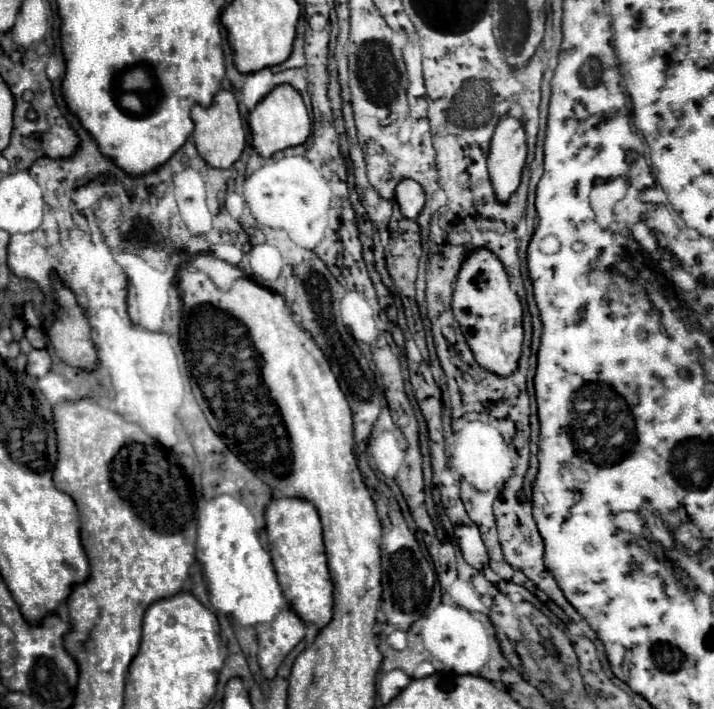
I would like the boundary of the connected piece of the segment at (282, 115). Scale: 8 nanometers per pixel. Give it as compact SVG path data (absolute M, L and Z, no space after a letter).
M281 84L271 90L249 114L249 128L253 134L253 146L263 156L269 158L279 150L299 146L307 140L312 132L312 118L309 115L301 94L289 86Z

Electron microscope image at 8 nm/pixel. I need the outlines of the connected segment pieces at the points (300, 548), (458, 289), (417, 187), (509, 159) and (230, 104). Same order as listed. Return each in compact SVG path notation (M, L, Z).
M279 498L271 500L271 504L267 506L265 520L267 520L269 554L283 596L305 624L315 624L317 628L327 626L333 608L333 584L327 570L327 558L325 558L323 534L317 510L313 508L313 504L301 498Z
M477 248L465 258L453 292L453 314L479 366L501 378L517 370L523 346L521 302L509 286L503 264L489 250Z
M401 180L395 188L395 200L401 208L401 212L409 218L417 218L425 204L425 192L419 182L415 180Z
M503 116L491 138L491 150L487 156L489 178L495 190L495 196L501 204L507 204L509 198L517 192L521 182L521 172L525 168L527 144L523 124L513 116Z
M229 90L217 92L215 98L213 98L213 104L209 108L193 106L191 120L195 122L193 142L195 142L201 158L211 168L231 168L239 160L239 156L245 148L245 130L243 130L243 124L241 124L241 116L239 116L237 100L235 100L233 92L229 92Z

